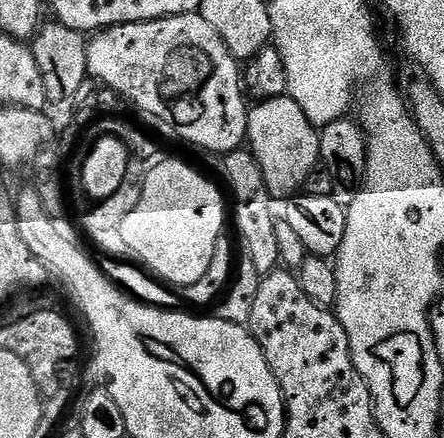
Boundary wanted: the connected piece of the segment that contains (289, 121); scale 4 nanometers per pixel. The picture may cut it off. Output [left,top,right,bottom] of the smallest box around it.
[246,95,320,199]

